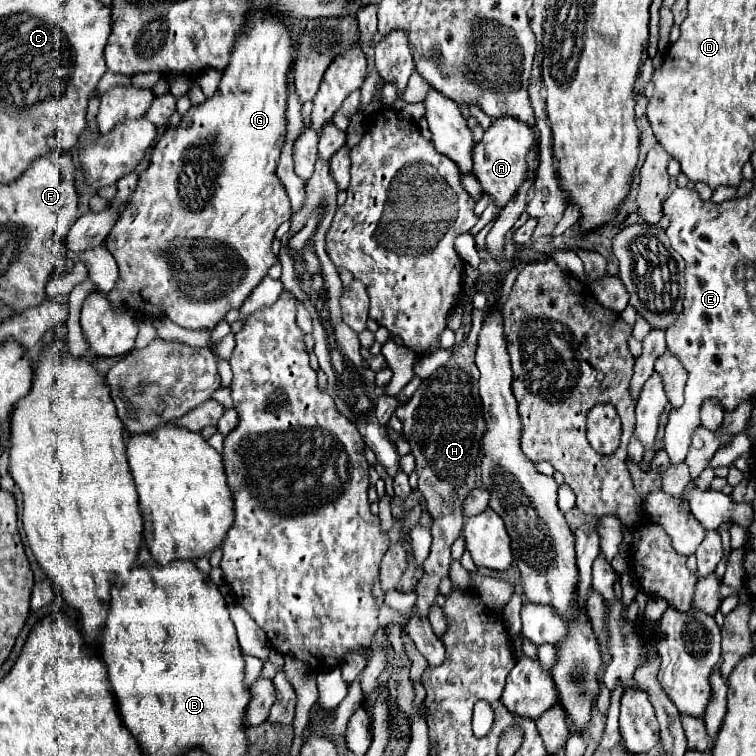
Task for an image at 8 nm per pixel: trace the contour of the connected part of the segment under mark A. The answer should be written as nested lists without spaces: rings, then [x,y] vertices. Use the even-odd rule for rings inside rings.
[[[514,117],[494,119],[492,127],[486,129],[482,141],[476,143],[474,173],[480,181],[480,187],[492,197],[494,205],[504,207],[516,195],[518,187],[524,183],[526,171],[528,171],[526,155],[528,155],[532,143],[534,143],[534,131],[526,123],[522,123]]]

